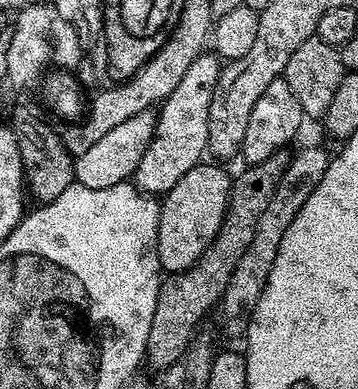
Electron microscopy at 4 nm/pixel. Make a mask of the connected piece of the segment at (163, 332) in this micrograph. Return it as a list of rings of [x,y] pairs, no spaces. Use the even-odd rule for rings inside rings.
[[[287,151],[275,152],[273,156],[266,158],[266,162],[247,165],[243,169],[245,172],[233,179],[224,221],[222,226],[218,226],[218,234],[214,242],[210,242],[206,254],[202,254],[202,258],[198,258],[194,266],[165,275],[161,279],[154,306],[154,322],[150,322],[147,363],[164,368],[175,360],[176,363],[183,361],[188,345],[197,335],[196,327],[199,326],[200,319],[211,308],[215,309],[219,305],[220,298],[230,282],[230,274],[234,274],[242,254],[246,254],[250,242],[254,242],[254,230],[258,218],[262,218],[262,210],[266,210],[289,159]]]

